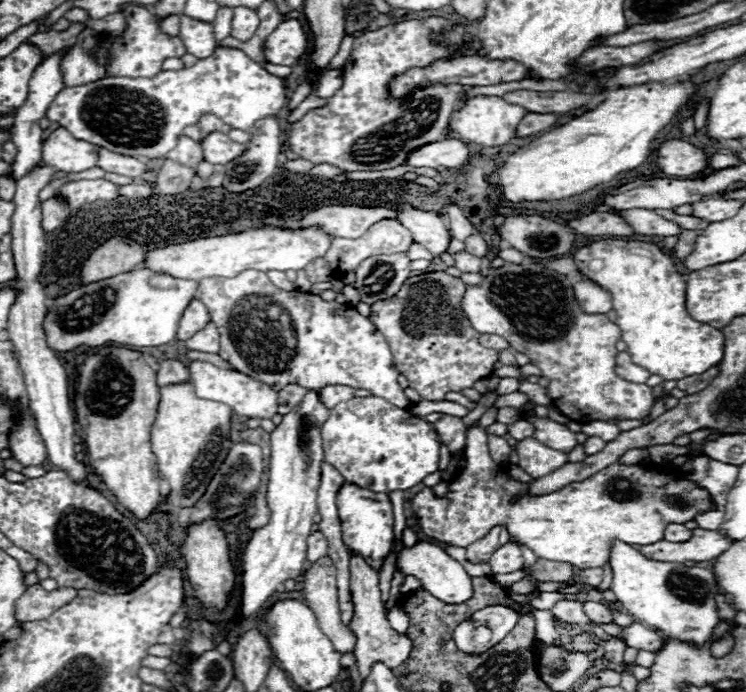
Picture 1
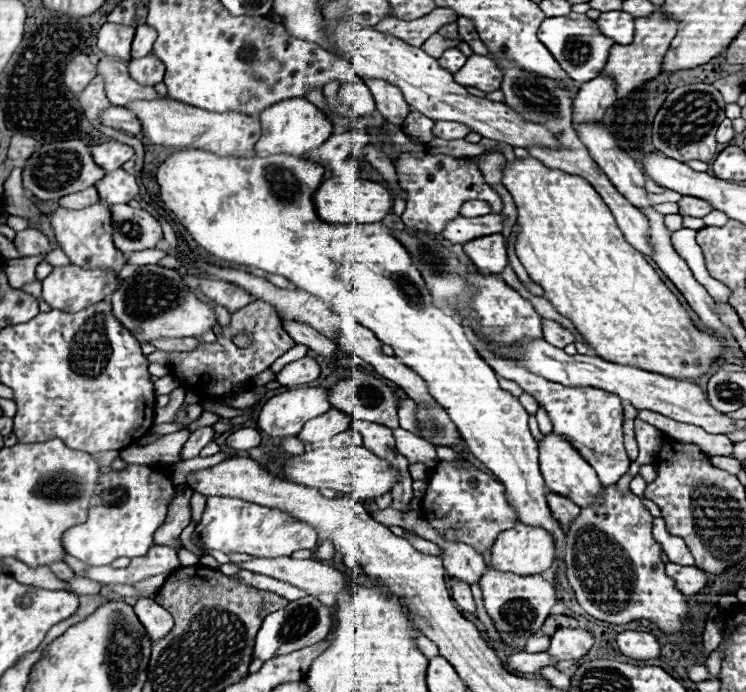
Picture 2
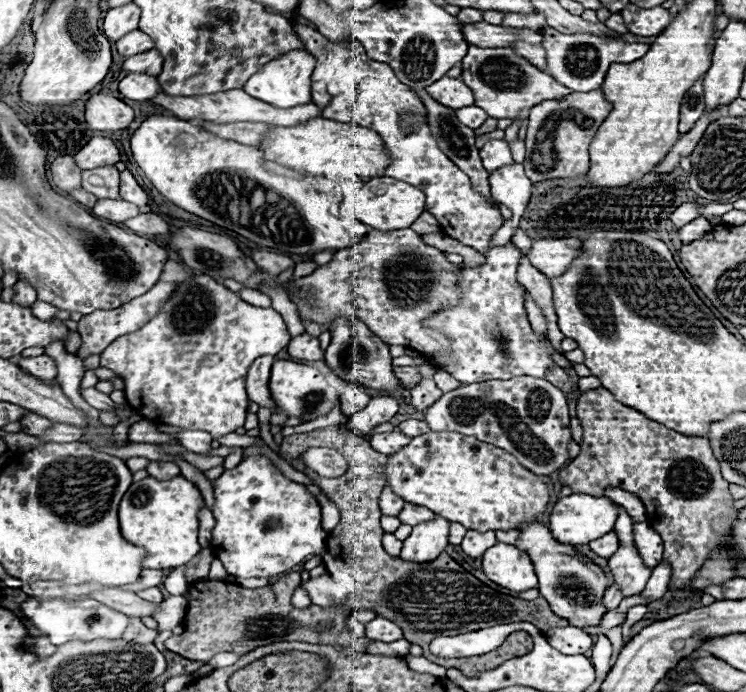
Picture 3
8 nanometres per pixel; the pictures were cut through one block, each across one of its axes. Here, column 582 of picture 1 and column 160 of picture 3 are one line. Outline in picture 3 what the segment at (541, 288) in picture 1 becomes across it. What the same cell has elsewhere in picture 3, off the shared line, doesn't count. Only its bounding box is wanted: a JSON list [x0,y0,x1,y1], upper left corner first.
[102,274,290,438]

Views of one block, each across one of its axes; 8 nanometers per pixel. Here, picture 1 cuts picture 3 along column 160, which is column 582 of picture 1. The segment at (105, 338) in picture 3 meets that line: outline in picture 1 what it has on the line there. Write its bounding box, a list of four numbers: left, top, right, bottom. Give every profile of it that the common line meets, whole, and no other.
[574,280,612,314]

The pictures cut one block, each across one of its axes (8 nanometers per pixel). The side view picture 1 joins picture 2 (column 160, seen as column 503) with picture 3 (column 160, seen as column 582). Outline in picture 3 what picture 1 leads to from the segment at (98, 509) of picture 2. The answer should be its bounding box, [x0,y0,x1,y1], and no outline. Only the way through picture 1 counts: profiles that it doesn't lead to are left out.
[120,474,204,570]

